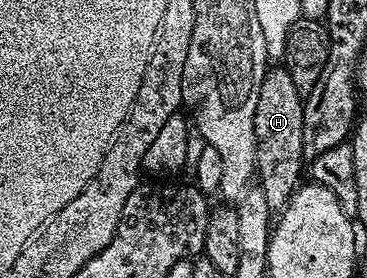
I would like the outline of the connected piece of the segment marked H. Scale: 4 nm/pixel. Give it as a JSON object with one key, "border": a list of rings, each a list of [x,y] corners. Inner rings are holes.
{"border":[[[277,64],[268,69],[254,112],[255,166],[258,181],[261,180],[259,188],[265,193],[265,202],[273,214],[282,213],[287,206],[300,183],[301,168],[305,166],[304,140],[301,139],[304,124],[302,99],[285,67]]]}

